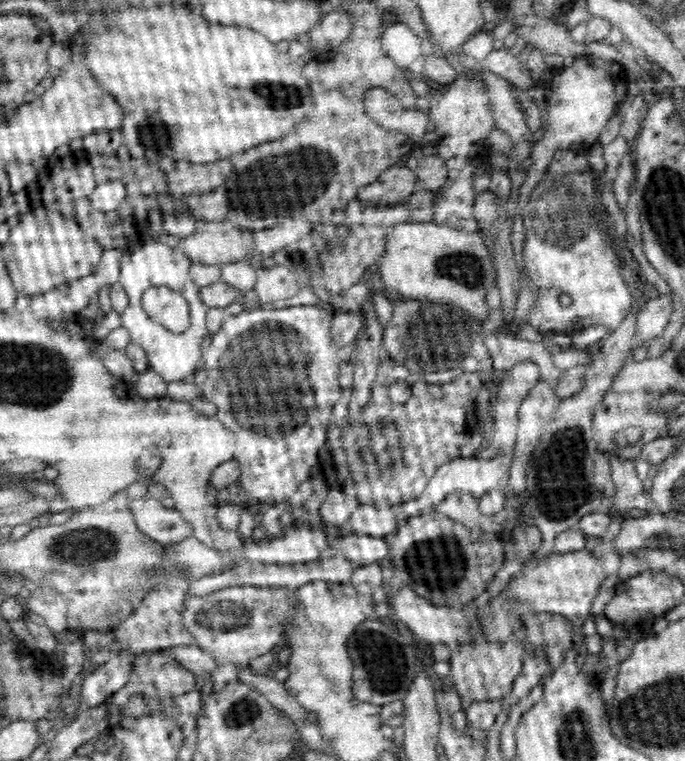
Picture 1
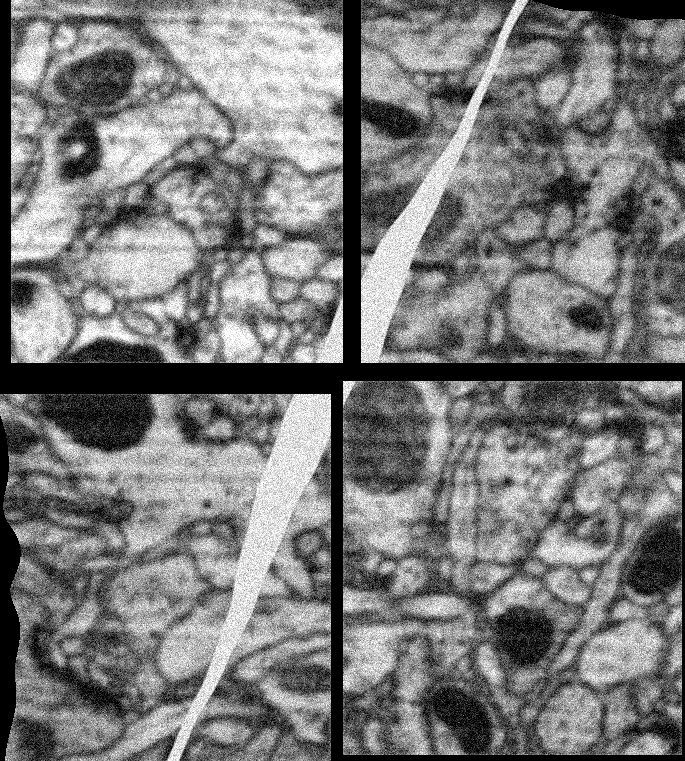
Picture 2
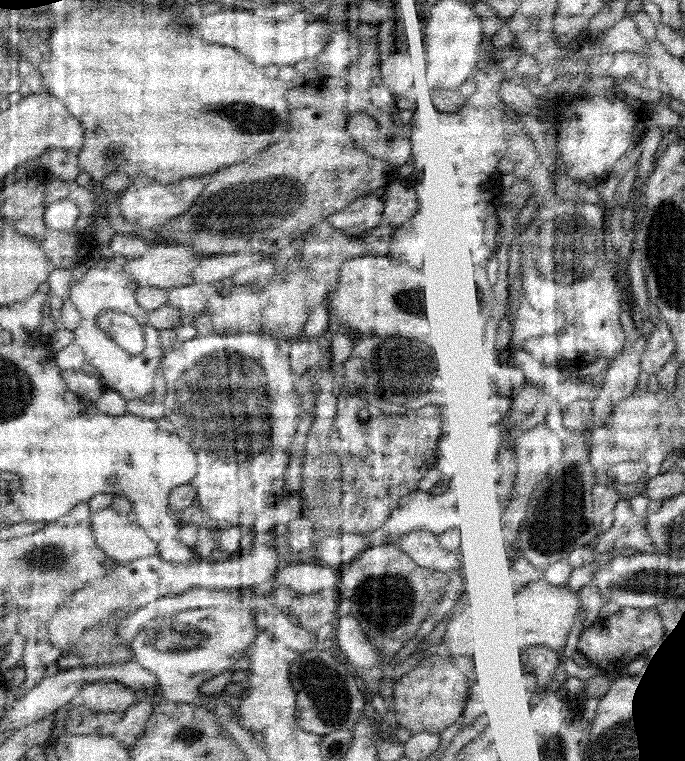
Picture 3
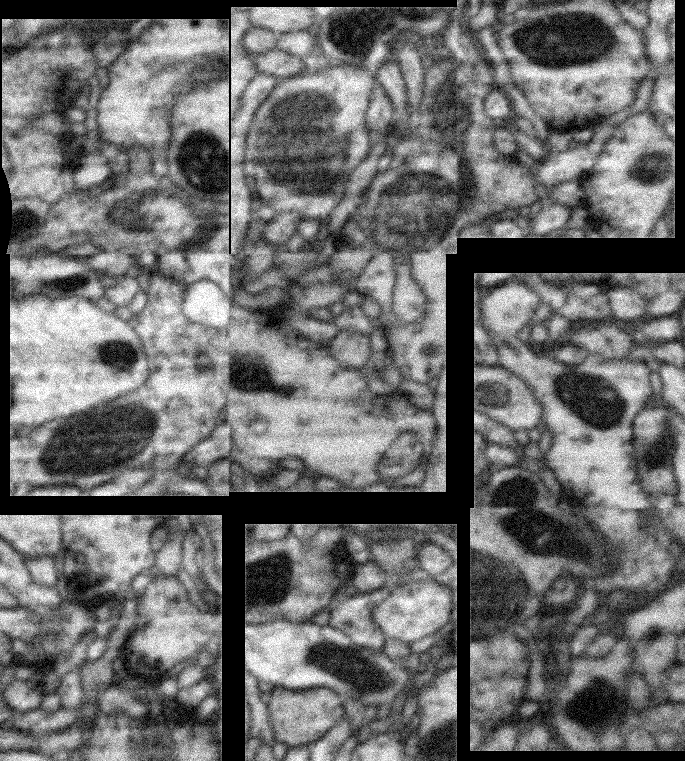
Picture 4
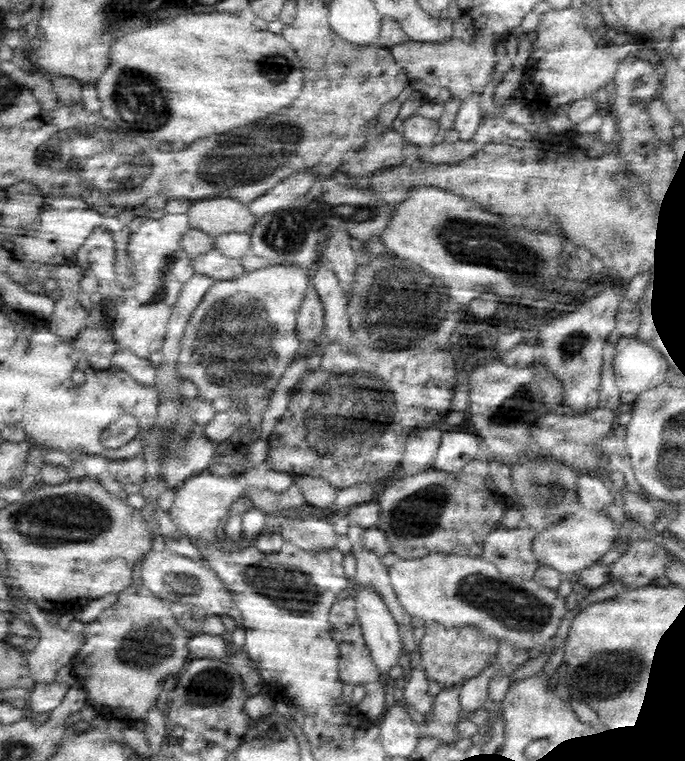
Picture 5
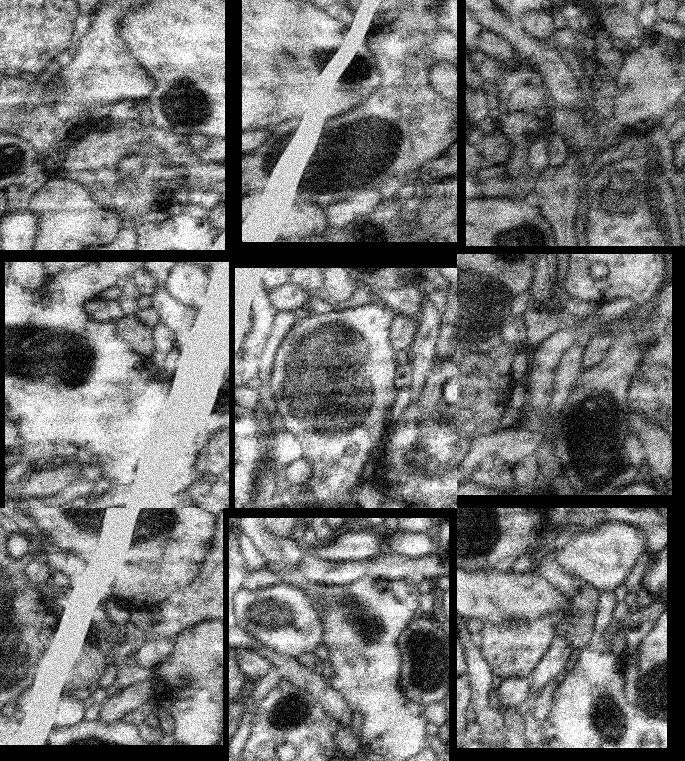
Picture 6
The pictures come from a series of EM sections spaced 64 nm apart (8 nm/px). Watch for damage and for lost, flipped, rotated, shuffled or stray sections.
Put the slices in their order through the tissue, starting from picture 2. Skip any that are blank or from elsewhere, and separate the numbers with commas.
2, 3, 1, 6, 4, 5

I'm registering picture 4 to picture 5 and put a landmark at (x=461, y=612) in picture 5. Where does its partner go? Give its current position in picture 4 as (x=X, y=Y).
(x=308, y=677)

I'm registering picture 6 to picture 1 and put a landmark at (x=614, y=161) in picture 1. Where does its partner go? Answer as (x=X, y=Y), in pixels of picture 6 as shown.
(x=678, y=140)

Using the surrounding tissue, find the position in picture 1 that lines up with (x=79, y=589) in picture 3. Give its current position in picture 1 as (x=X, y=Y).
(x=125, y=573)

